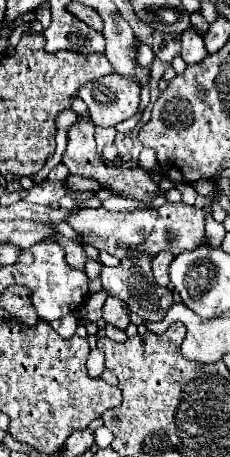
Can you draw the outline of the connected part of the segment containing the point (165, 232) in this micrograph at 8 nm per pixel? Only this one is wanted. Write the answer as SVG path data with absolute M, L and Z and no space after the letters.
M174 202L164 204L152 210L134 210L134 212L108 212L104 208L82 208L72 212L66 222L80 234L82 246L94 246L96 250L108 252L116 258L140 256L142 252L156 256L162 250L178 256L184 250L194 250L202 246L204 238L204 218L206 212L202 208Z

